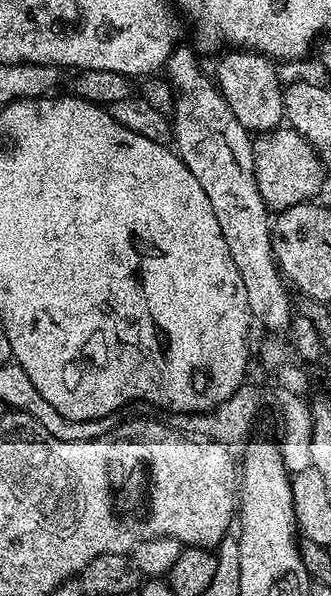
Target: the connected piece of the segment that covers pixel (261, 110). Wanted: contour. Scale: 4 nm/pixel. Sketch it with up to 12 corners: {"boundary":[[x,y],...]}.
{"boundary":[[259,54],[216,64],[215,85],[250,134],[281,127],[284,88]]}

